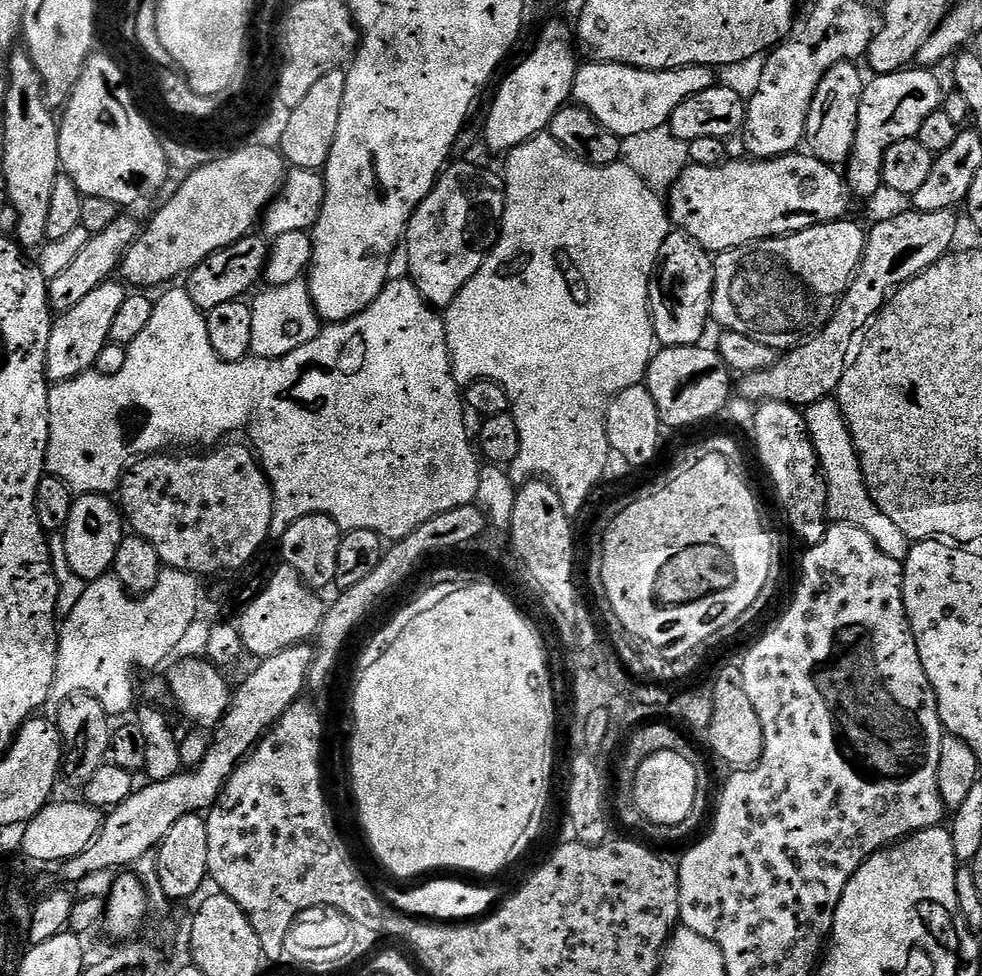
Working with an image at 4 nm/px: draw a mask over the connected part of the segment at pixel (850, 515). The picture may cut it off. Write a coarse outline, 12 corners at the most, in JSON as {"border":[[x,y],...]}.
{"border":[[839,403],[807,405],[829,521],[903,562],[910,541],[870,498]]}

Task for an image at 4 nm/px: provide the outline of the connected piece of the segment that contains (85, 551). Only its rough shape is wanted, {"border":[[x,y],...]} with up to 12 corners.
{"border":[[80,494],[63,534],[83,582],[112,572],[126,524],[115,499]]}

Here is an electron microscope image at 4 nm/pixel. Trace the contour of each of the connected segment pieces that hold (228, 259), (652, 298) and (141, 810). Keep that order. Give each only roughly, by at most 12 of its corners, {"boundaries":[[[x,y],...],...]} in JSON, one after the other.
{"boundaries":[[[249,234],[186,276],[206,314],[261,283],[269,247]],[[669,231],[648,291],[652,333],[697,345],[712,314],[713,257]],[[313,645],[233,691],[204,761],[148,782],[63,865],[84,880],[159,848],[207,813],[241,760],[305,695]]]}

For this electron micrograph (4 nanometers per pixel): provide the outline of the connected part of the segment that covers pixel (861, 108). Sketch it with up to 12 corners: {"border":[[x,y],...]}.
{"border":[[936,74],[865,83],[846,165],[853,197],[882,192],[882,158],[941,111]]}

